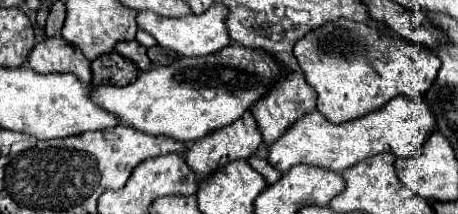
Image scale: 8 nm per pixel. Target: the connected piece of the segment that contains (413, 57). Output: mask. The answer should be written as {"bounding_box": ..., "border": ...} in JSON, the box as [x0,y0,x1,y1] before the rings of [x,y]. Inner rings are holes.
{"bounding_box":[293,19,441,123],"border":[[[339,19],[333,25],[317,27],[293,47],[293,55],[305,73],[307,83],[317,91],[317,111],[327,121],[345,123],[357,119],[379,109],[397,95],[419,101],[435,81],[441,61],[427,47],[401,41],[399,35],[379,31],[373,23],[363,25]],[[353,29],[357,29],[355,35]],[[311,35],[315,41],[311,41]]]}

